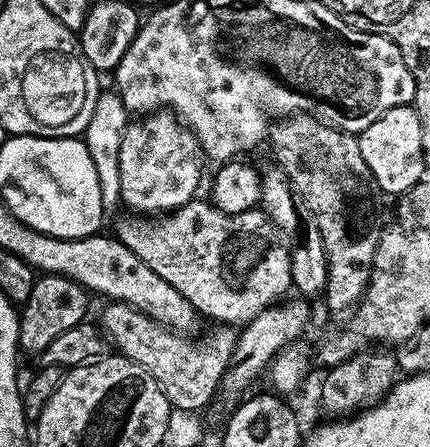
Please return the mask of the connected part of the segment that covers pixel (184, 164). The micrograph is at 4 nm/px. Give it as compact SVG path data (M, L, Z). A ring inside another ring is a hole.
M163 109L130 121L120 141L121 202L134 213L169 213L183 207L199 194L202 163L197 137L173 111Z

